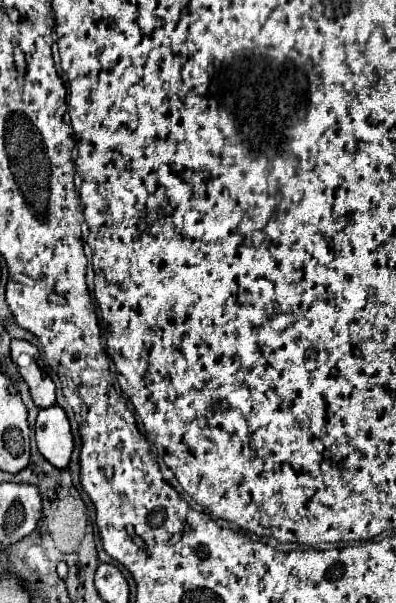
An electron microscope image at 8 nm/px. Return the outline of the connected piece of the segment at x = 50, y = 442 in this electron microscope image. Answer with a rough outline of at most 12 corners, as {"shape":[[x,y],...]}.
{"shape":[[42,409],[34,433],[38,449],[58,469],[74,451],[66,411]]}

